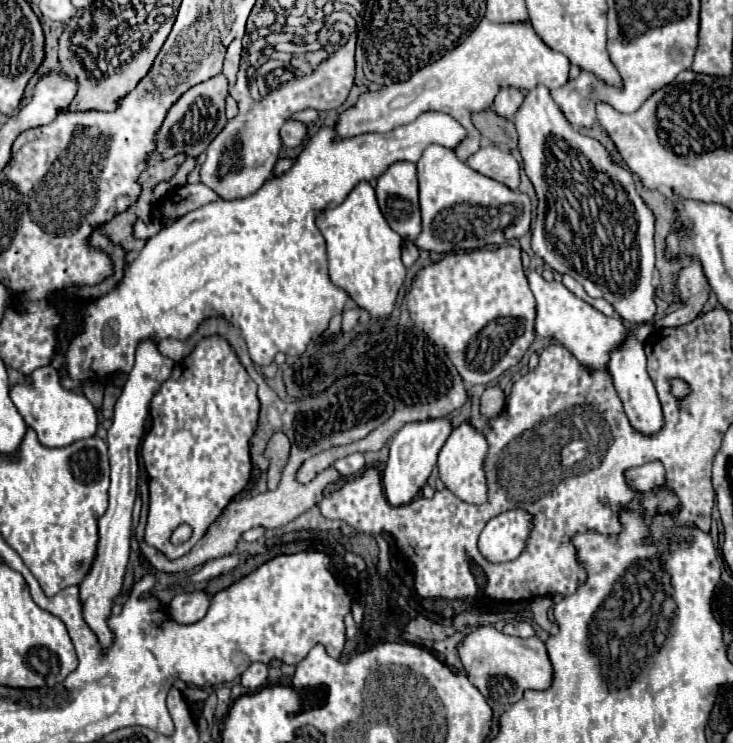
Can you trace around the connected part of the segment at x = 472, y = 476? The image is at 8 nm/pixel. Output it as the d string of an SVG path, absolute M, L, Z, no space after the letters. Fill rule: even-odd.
M462 423L460 427L456 427L450 433L444 447L440 449L440 453L438 453L440 479L458 499L472 501L472 503L486 501L486 479L484 479L484 469L482 469L486 453L488 453L488 443L486 443L484 435L476 429L472 429L470 423Z

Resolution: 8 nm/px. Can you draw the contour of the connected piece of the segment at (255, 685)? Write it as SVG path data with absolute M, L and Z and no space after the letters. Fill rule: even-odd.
M252 663L242 673L242 685L250 691L256 691L266 683L266 677L268 677L268 667L264 663Z

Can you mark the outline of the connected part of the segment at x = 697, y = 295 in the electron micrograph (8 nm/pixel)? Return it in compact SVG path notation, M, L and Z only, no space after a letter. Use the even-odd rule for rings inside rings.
M698 261L684 267L678 273L678 289L680 289L680 299L684 301L684 307L678 311L672 311L664 319L656 321L656 327L678 327L678 325L694 321L698 317L698 313L710 293L708 281L706 281L704 271Z

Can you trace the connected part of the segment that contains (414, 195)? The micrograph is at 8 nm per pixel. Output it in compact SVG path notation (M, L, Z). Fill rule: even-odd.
M396 161L392 163L380 177L376 185L376 197L386 217L388 225L404 239L414 241L420 233L420 207L418 207L418 179L416 179L416 165L410 161Z

